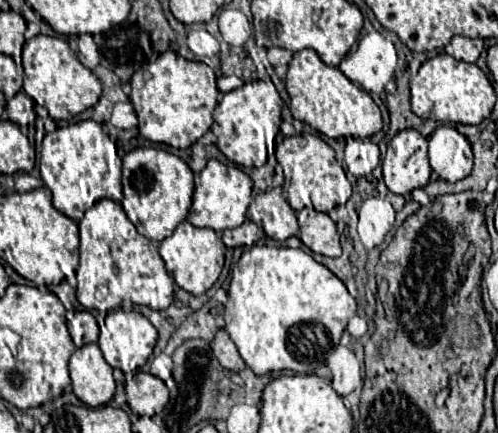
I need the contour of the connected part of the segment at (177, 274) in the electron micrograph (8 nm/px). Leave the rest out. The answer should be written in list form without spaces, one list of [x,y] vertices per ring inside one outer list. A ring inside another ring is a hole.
[[[189,221],[177,225],[173,235],[161,241],[159,255],[165,261],[167,273],[175,279],[175,283],[191,295],[203,295],[221,275],[223,261],[225,261],[225,245],[217,237],[213,229],[199,229],[193,227]]]

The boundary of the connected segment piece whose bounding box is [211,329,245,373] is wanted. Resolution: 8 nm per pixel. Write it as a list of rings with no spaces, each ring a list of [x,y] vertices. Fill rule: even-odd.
[[[219,329],[219,331],[217,331],[215,339],[211,341],[211,349],[213,349],[213,353],[217,355],[221,367],[225,367],[225,369],[229,369],[229,371],[237,371],[237,373],[245,369],[245,361],[241,359],[235,343],[231,341],[231,337],[227,335],[225,329]]]

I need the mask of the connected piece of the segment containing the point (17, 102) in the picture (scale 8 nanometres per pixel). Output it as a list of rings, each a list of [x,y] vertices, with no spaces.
[[[19,91],[13,99],[7,101],[7,115],[9,121],[13,121],[19,127],[27,127],[31,121],[35,121],[35,111],[33,111],[33,99]]]

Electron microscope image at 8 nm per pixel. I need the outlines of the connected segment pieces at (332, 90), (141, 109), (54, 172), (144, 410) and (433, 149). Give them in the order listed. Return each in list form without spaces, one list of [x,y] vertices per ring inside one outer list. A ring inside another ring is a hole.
[[[313,49],[297,51],[289,63],[287,79],[285,79],[287,91],[289,91],[289,109],[297,121],[303,121],[311,125],[315,131],[339,139],[339,137],[353,137],[353,139],[365,139],[381,131],[381,111],[375,105],[375,101],[353,85],[339,67],[325,65],[319,55]]]
[[[165,51],[159,59],[131,77],[131,103],[139,117],[139,133],[147,141],[165,143],[175,149],[187,149],[199,141],[211,127],[219,89],[211,67],[199,61],[187,61],[175,51]]]
[[[91,119],[71,123],[65,127],[55,129],[53,133],[44,136],[41,146],[40,176],[43,183],[51,189],[53,193],[53,205],[57,211],[67,215],[73,221],[79,221],[83,213],[97,201],[101,199],[113,199],[121,201],[123,199],[123,187],[121,187],[122,158],[117,153],[117,145],[109,139],[109,135],[103,131],[103,125],[95,123]]]
[[[137,371],[131,379],[127,379],[125,393],[131,411],[139,417],[153,417],[155,413],[161,413],[169,401],[169,389],[165,383],[143,371]]]
[[[441,125],[429,137],[429,161],[441,179],[455,183],[473,169],[471,143],[455,127]]]

